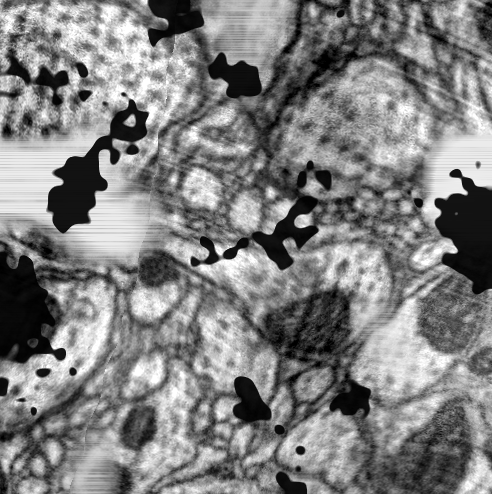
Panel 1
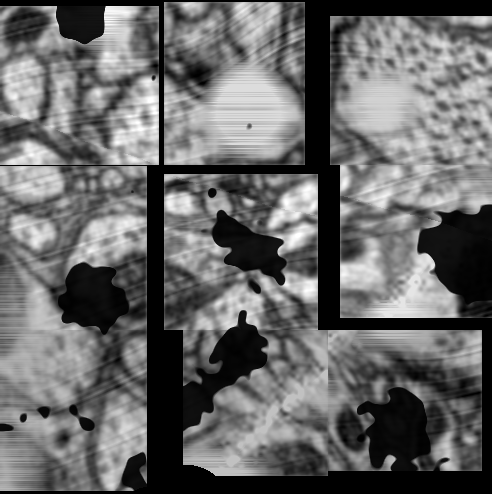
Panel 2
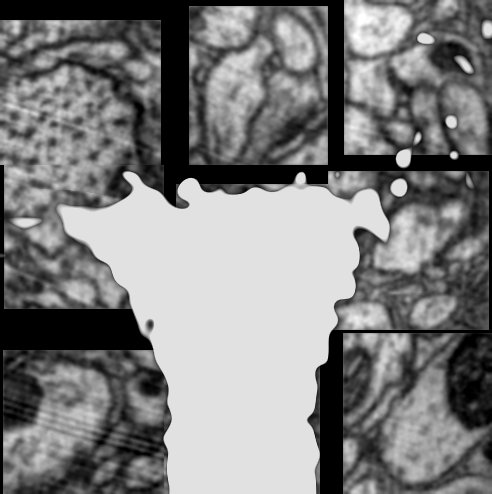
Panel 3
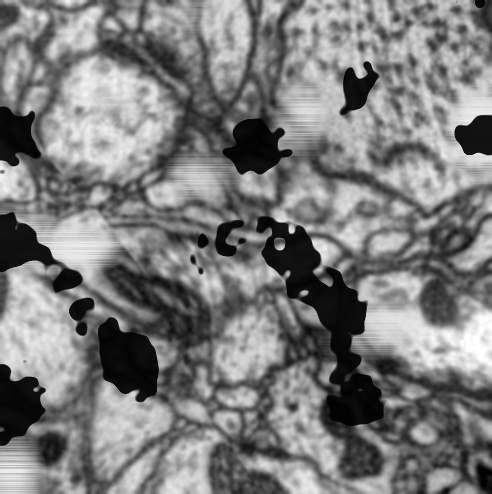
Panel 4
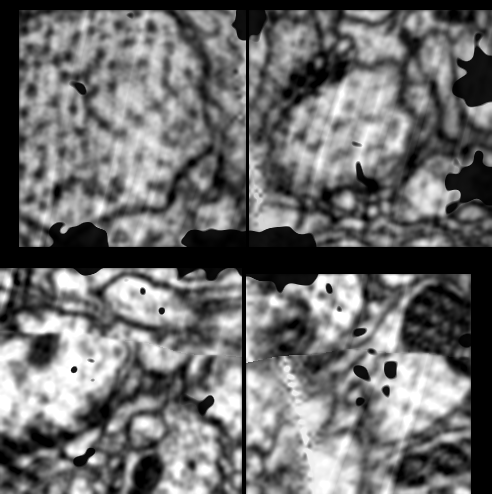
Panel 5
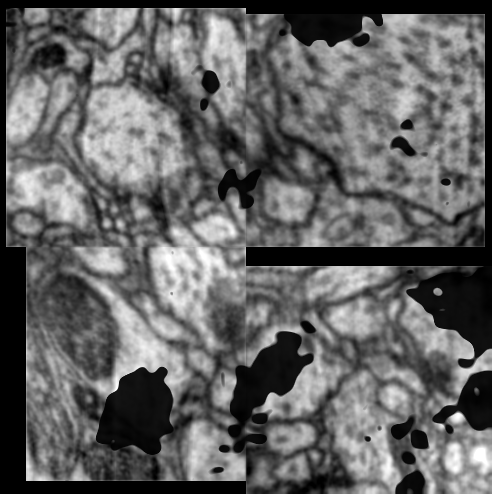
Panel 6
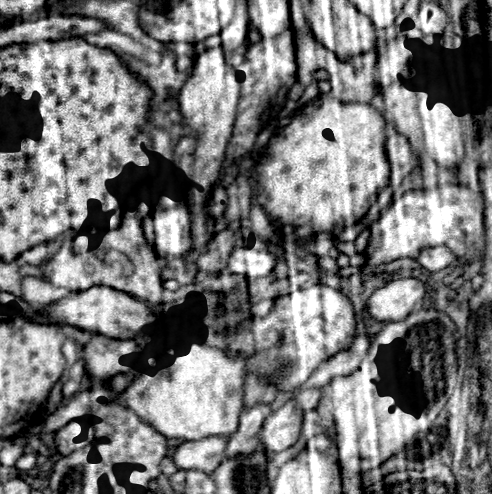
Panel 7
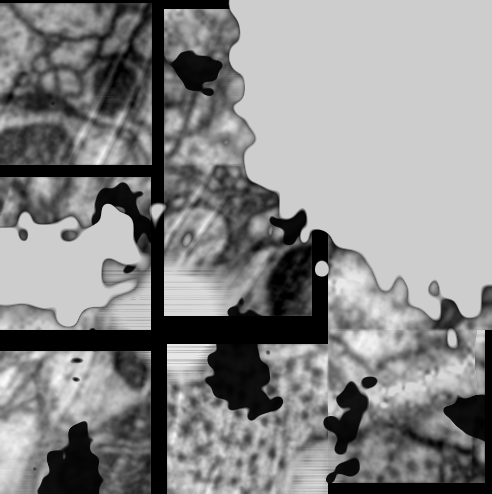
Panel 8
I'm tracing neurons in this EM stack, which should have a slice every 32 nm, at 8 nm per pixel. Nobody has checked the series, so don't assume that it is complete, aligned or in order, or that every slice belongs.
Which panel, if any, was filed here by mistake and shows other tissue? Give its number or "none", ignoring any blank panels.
none

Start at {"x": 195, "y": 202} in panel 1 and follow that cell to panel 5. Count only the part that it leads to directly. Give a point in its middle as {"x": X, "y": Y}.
{"x": 216, "y": 221}

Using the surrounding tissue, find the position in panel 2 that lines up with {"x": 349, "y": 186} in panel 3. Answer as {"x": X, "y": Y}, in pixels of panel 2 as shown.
{"x": 135, "y": 135}

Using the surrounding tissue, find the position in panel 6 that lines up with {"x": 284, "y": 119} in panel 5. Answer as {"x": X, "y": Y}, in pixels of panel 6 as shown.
{"x": 184, "y": 125}

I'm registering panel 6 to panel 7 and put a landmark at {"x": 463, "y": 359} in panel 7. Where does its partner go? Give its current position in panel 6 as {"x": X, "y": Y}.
{"x": 37, "y": 318}

